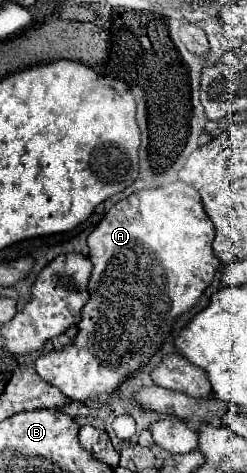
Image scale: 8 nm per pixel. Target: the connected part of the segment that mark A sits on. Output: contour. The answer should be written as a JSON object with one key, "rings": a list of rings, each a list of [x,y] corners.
{"rings":[[[185,182],[141,190],[117,202],[87,238],[93,270],[87,286],[89,300],[83,306],[77,336],[71,346],[41,354],[35,360],[37,374],[51,386],[57,386],[65,396],[79,402],[119,392],[125,380],[149,364],[171,334],[173,322],[183,312],[191,310],[205,288],[215,280],[221,260],[213,252],[213,236],[215,228],[203,210],[197,190]]]}

